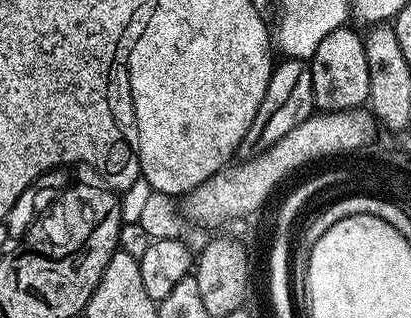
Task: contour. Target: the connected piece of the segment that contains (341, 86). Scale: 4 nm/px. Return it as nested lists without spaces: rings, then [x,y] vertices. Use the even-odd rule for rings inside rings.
[[[342,26],[327,34],[314,47],[308,61],[311,70],[313,102],[321,112],[347,111],[349,108],[362,107],[369,99],[369,75],[367,74],[367,56],[365,43],[360,35]]]

